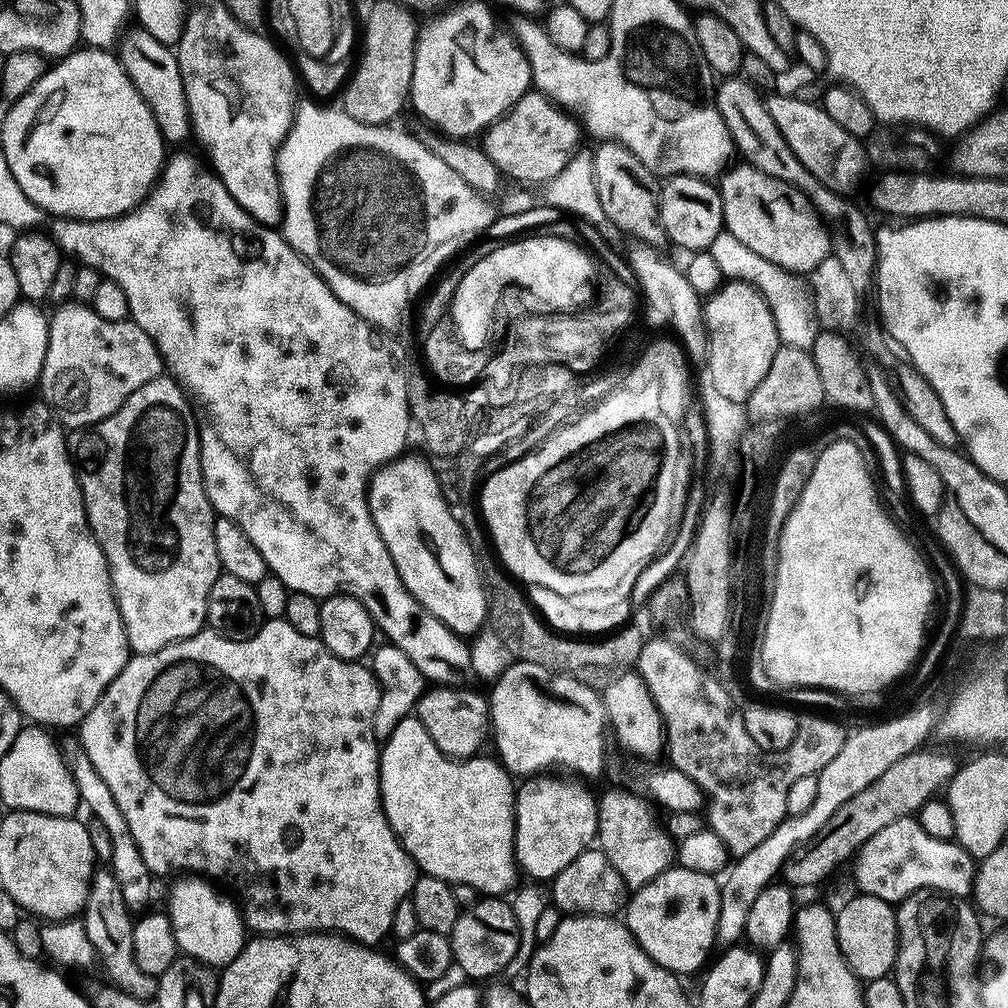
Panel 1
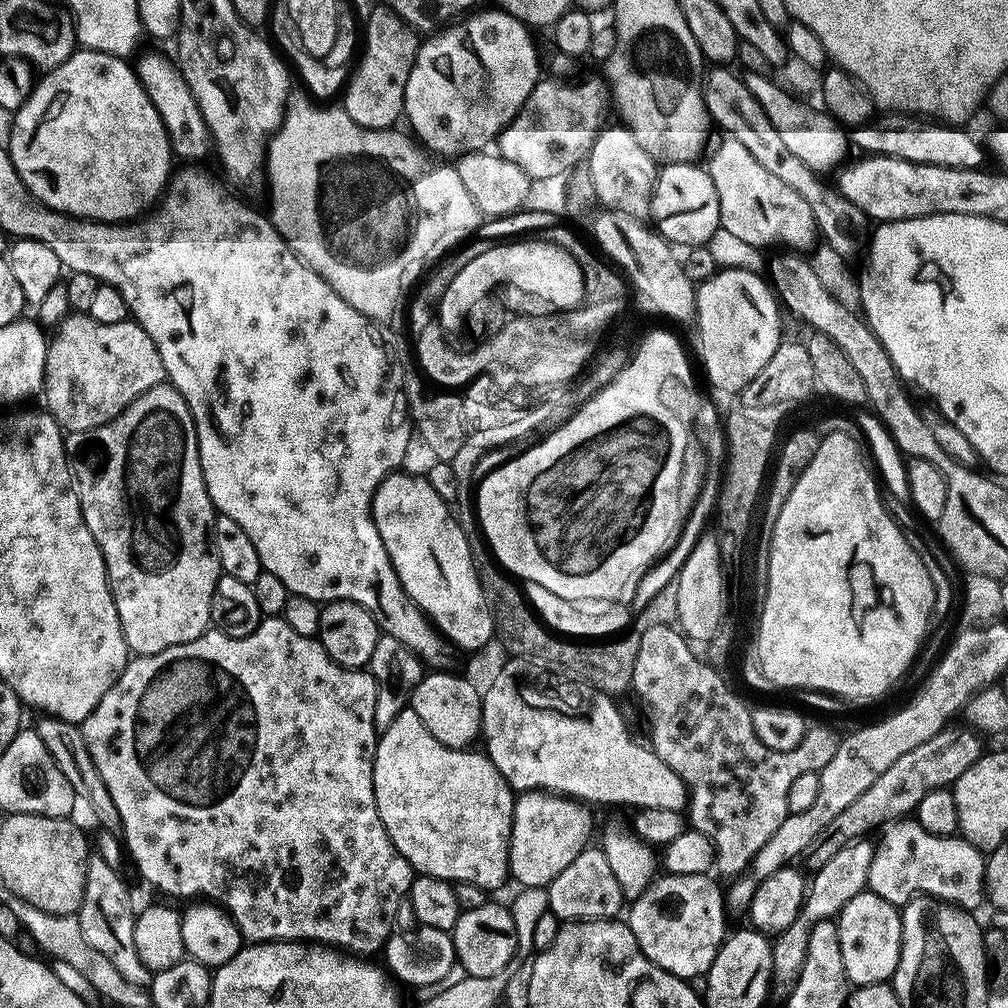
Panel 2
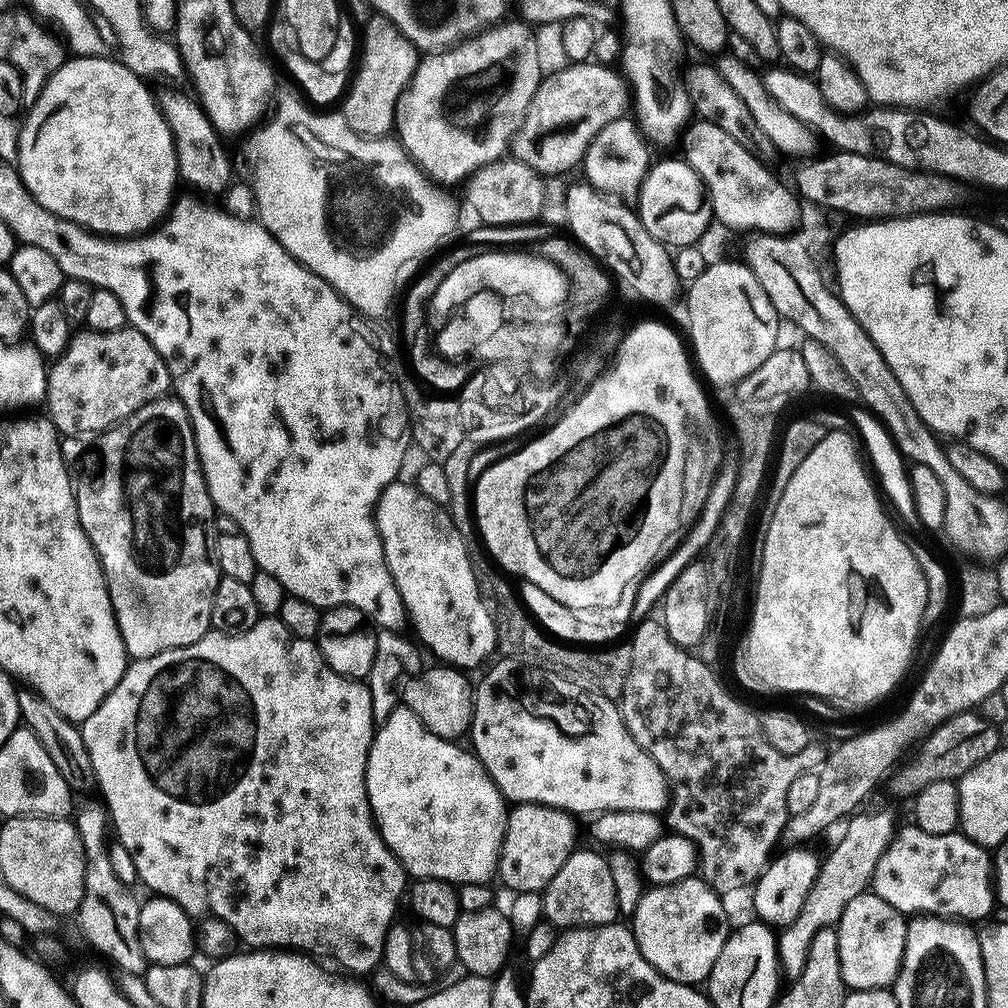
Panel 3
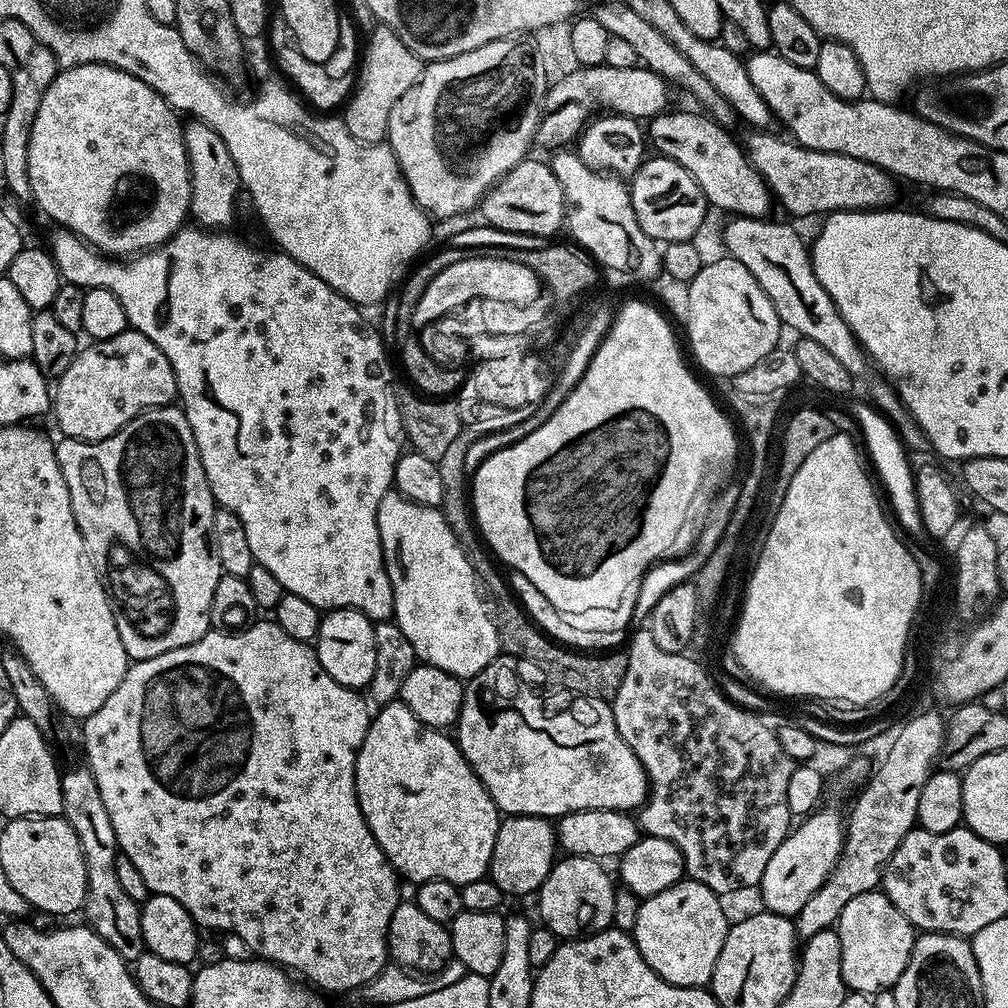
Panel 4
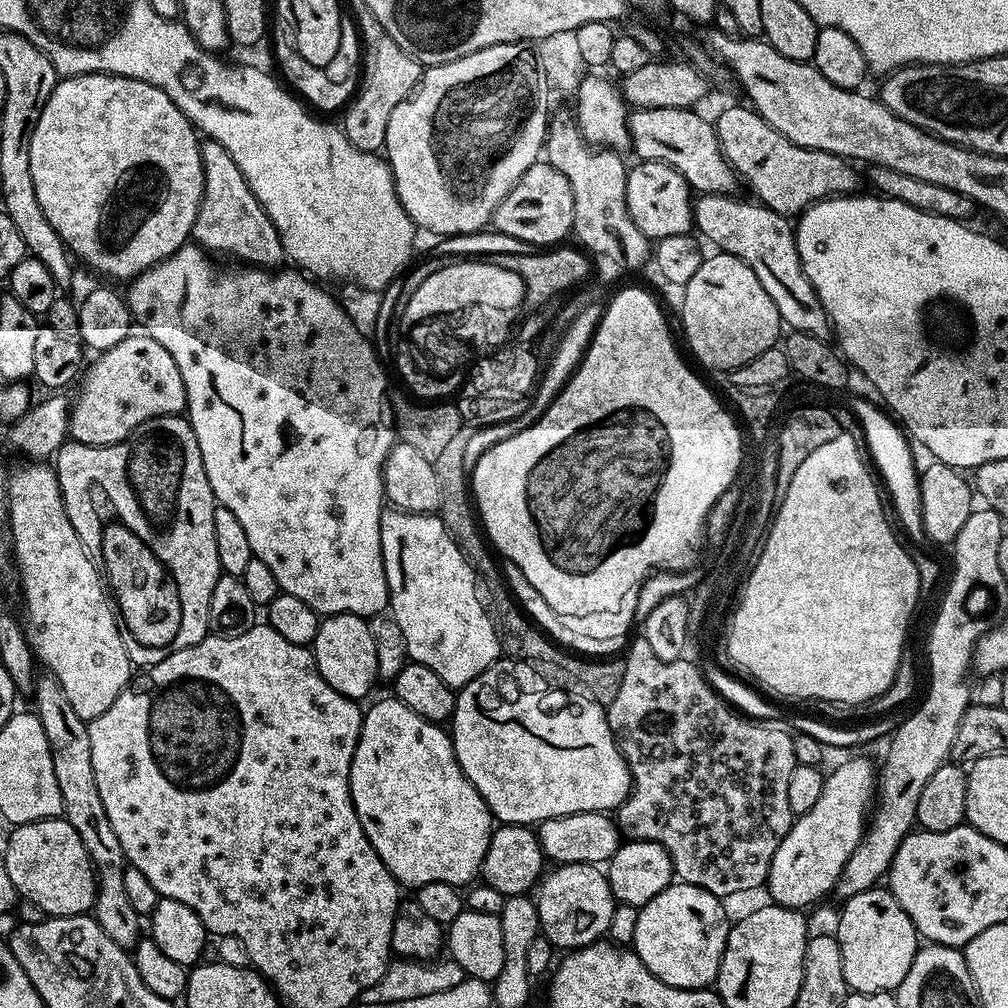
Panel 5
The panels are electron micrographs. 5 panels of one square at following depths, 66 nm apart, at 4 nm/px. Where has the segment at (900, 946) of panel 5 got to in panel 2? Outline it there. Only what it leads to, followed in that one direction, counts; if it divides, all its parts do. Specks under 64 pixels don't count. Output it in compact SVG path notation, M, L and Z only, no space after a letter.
M870 890L859 892L850 902L846 902L838 917L842 962L853 985L882 984L891 981L900 961L902 946L901 909L886 902Z

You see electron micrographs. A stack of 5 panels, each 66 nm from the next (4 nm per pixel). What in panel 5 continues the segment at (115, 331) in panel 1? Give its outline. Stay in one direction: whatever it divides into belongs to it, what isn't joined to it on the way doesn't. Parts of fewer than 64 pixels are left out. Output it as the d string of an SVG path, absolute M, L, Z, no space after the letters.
M130 335L95 359L92 365L89 363L83 369L80 393L70 404L68 435L75 443L117 444L148 420L178 416L187 409L186 386L182 374L178 374L178 362L174 362L166 346L154 342L152 336Z

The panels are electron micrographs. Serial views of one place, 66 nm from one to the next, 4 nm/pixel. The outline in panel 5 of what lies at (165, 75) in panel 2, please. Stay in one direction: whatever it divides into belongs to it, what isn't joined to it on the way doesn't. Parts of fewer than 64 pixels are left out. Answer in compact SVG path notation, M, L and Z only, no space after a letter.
M208 138L201 143L200 161L204 171L204 196L194 218L191 239L209 253L221 252L248 266L275 269L279 265L276 263L285 259L280 235L250 190L242 170L238 170L234 158L230 158L220 143Z

